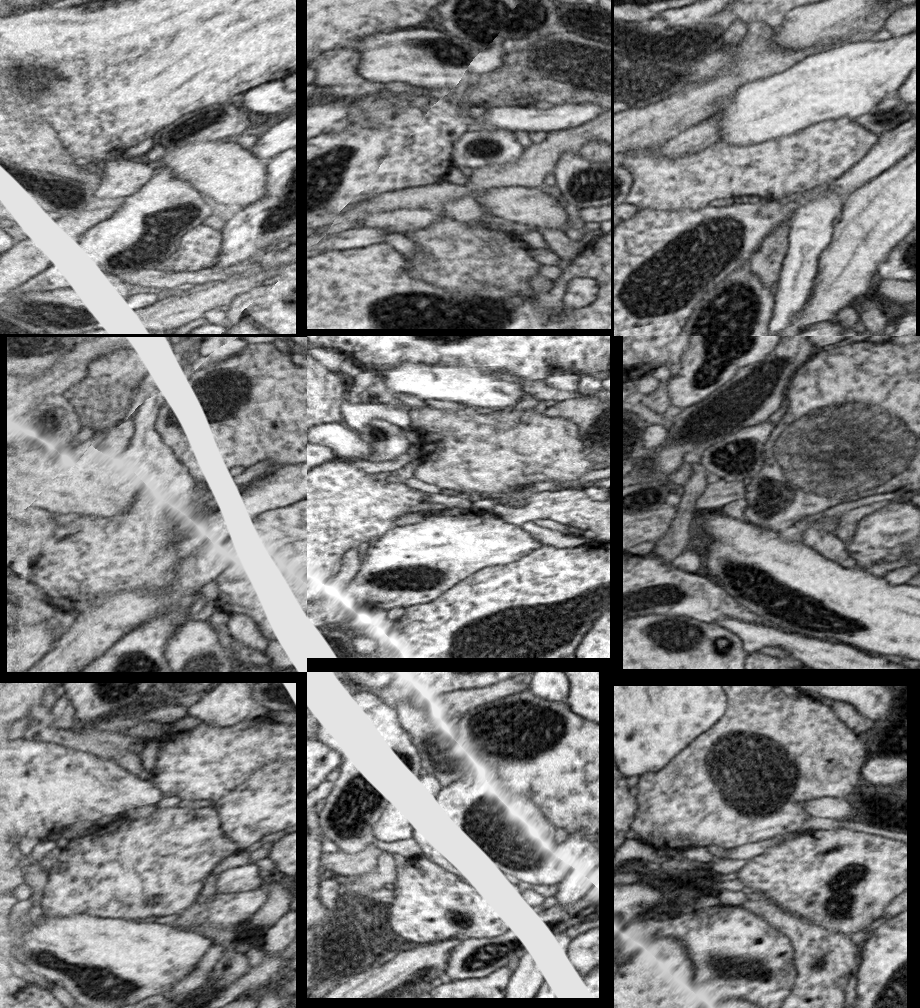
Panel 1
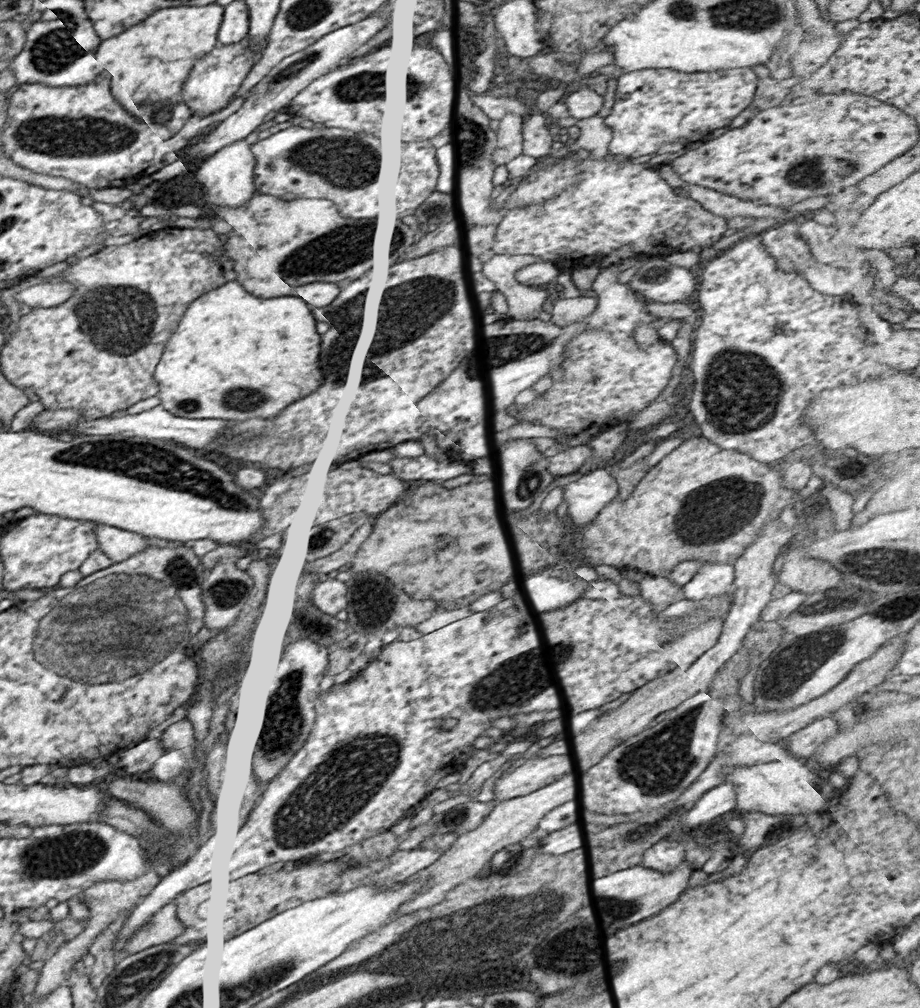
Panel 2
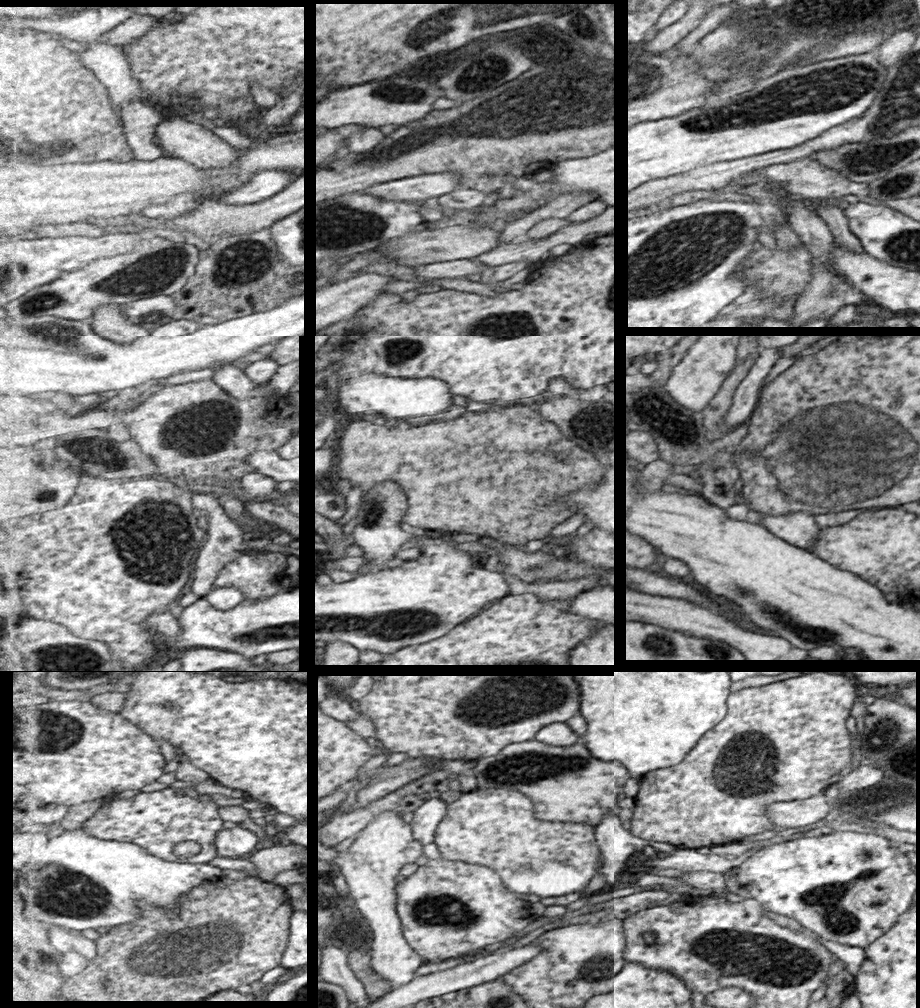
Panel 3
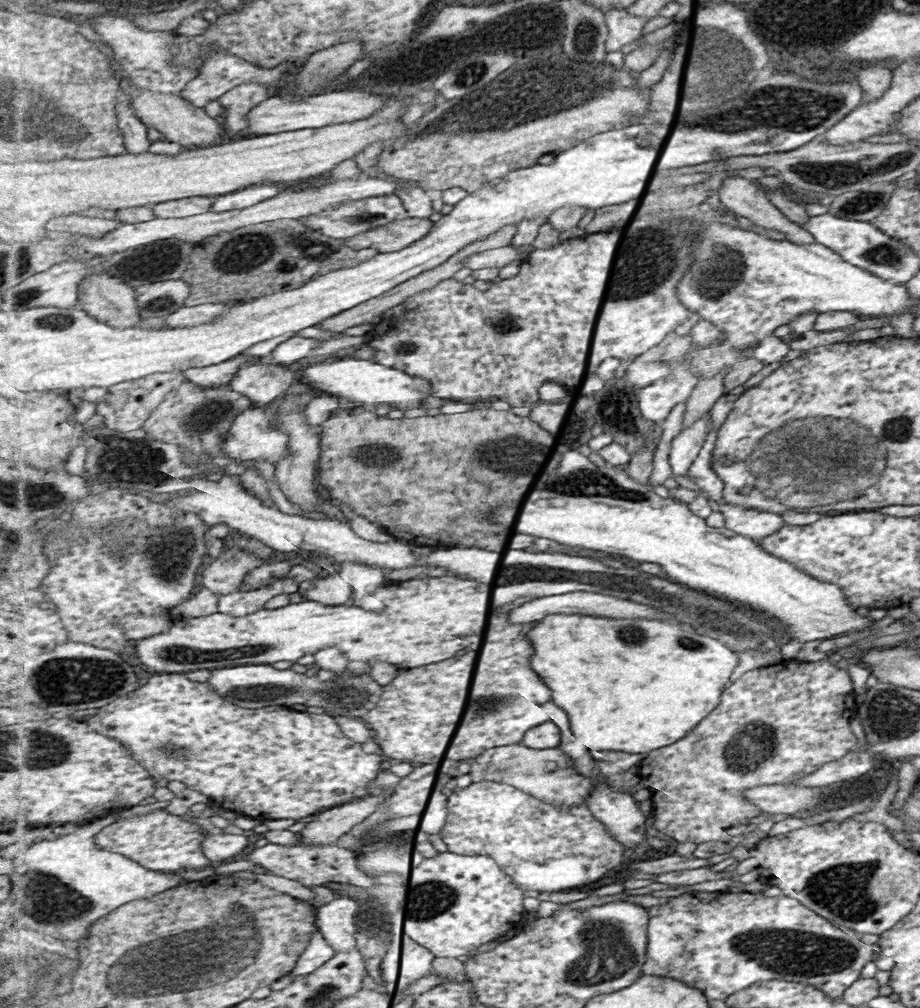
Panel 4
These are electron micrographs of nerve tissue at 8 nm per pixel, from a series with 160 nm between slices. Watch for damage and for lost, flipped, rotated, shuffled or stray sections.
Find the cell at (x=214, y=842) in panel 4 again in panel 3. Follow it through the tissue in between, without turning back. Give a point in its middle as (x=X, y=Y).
(x=236, y=842)

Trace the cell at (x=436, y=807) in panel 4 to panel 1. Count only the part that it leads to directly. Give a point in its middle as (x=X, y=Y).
(x=398, y=824)

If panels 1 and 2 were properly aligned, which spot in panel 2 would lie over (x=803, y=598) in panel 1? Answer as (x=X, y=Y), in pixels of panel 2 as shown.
(x=116, y=470)

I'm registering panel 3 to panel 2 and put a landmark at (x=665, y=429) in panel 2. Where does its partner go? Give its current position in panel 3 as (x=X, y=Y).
(x=226, y=520)

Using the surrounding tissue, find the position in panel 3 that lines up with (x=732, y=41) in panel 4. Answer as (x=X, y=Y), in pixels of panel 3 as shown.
(x=759, y=36)

